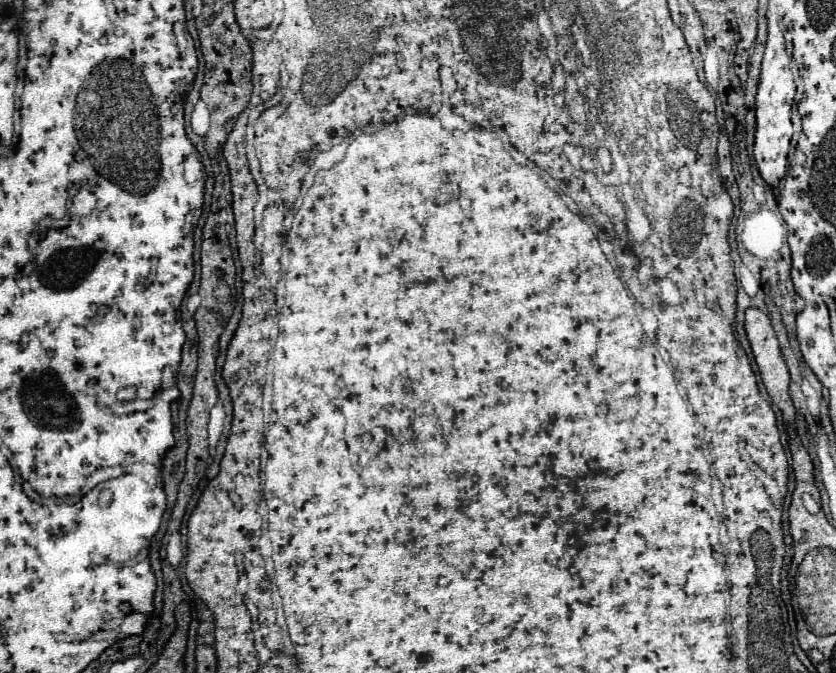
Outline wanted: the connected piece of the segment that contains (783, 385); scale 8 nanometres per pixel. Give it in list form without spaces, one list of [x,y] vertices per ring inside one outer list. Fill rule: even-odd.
[[[747,308],[747,312],[745,312],[745,332],[747,332],[747,338],[751,342],[761,380],[763,380],[771,400],[781,408],[783,418],[787,422],[793,422],[795,410],[793,410],[793,402],[791,402],[791,396],[789,396],[789,370],[787,370],[785,360],[781,356],[781,348],[779,348],[779,342],[777,342],[777,336],[775,336],[775,330],[771,326],[769,316],[765,312],[759,312],[757,308]]]

